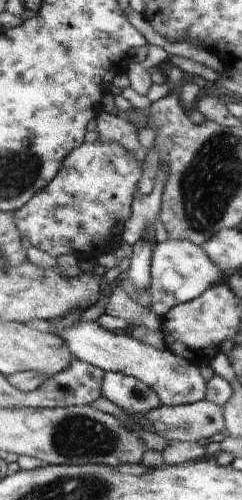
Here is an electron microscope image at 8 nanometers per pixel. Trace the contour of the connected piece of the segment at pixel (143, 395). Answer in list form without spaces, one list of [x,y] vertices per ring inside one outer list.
[[[105,372],[101,395],[116,403],[129,415],[146,415],[163,406],[151,387],[131,375],[120,372]]]

